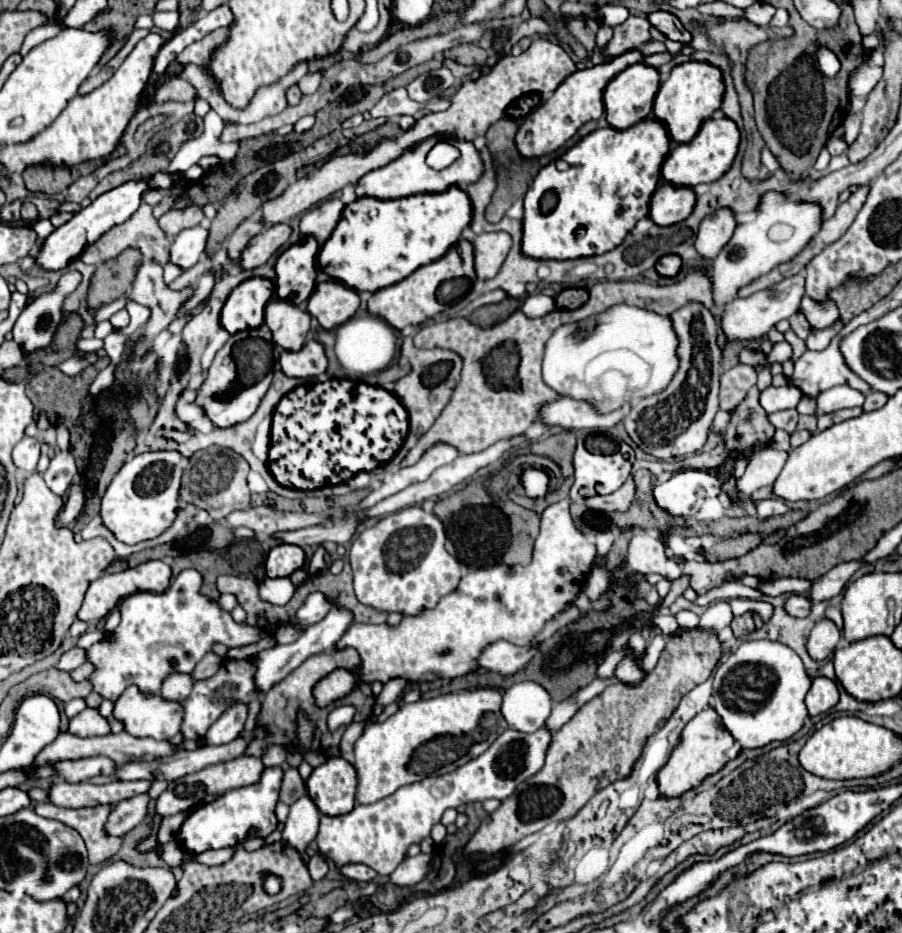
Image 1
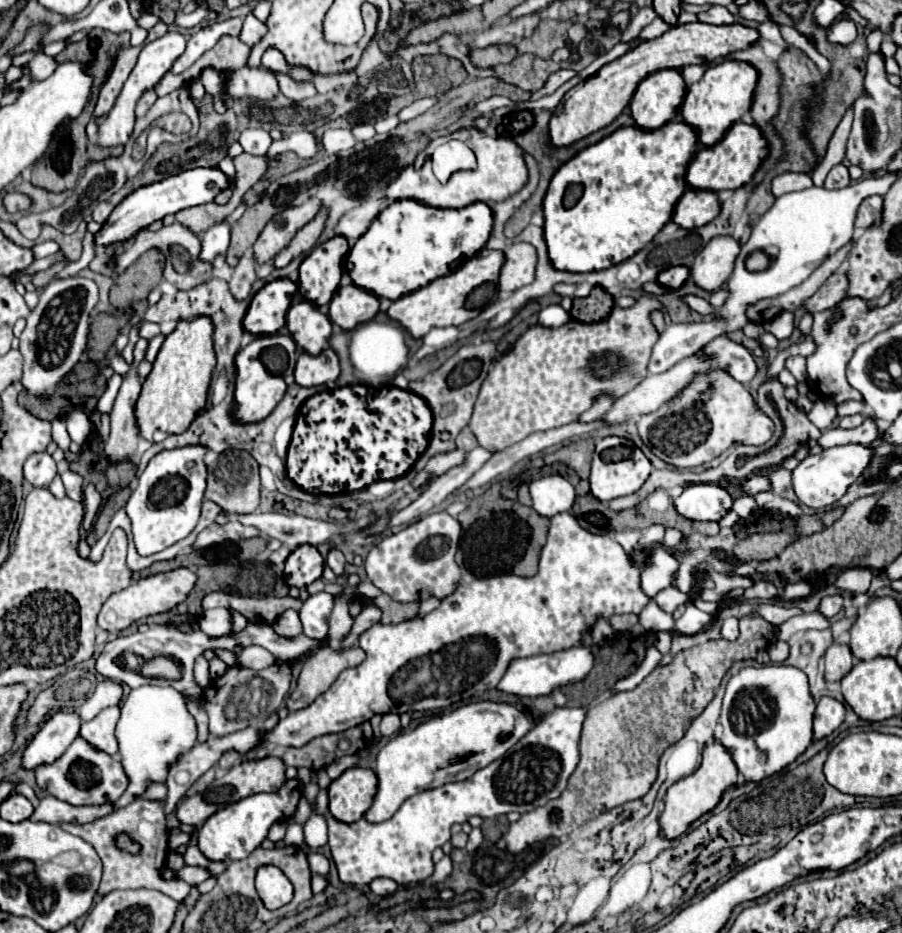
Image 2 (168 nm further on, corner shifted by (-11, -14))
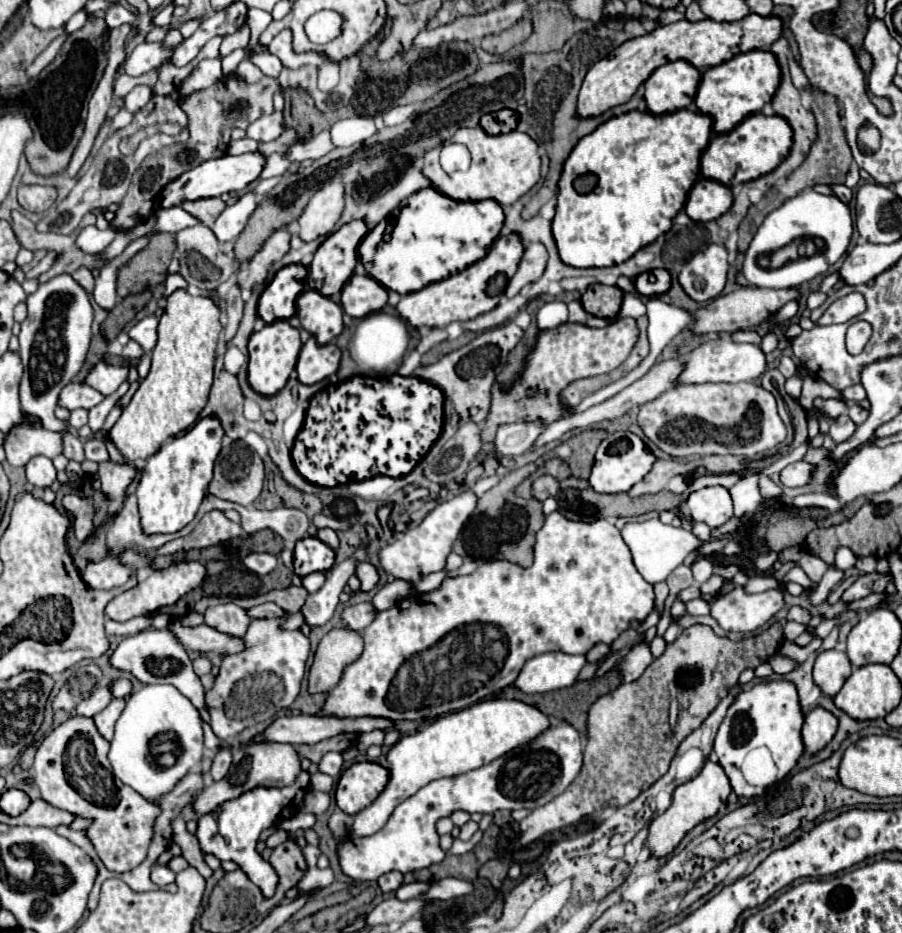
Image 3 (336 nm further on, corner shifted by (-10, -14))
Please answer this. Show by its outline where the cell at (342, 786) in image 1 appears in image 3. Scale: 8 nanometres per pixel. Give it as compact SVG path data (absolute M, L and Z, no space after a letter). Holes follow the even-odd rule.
M357 761L341 773L335 789L337 807L347 815L357 815L383 791L389 771L371 761Z

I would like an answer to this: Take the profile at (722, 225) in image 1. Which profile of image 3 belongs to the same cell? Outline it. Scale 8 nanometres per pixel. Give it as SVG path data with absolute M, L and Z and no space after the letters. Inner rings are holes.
M713 243L707 249L699 251L683 267L683 271L679 273L679 283L691 299L707 303L723 291L727 271L729 271L727 249L723 245Z

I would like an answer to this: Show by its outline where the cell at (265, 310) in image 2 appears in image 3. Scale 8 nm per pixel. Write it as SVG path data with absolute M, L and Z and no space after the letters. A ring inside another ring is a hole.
M287 265L279 269L259 299L259 319L263 319L265 323L291 319L295 315L295 301L303 291L305 275L307 269L301 265Z

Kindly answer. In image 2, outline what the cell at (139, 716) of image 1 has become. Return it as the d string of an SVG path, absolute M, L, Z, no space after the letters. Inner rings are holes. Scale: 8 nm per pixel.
M144 685L132 689L122 703L122 715L116 725L118 755L128 777L128 789L114 803L114 809L130 805L152 783L166 783L170 763L176 763L186 751L196 745L196 721L186 709L184 697L172 687Z

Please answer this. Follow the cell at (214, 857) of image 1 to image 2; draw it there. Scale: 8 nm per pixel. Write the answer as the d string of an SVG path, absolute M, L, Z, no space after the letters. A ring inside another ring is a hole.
M184 865L182 869L178 869L178 871L172 871L170 867L164 867L164 871L162 871L162 877L164 879L182 879L182 881L186 881L188 885L198 885L198 883L202 883L204 879L208 879L208 871L206 869L202 869L202 867L188 867L188 865Z

